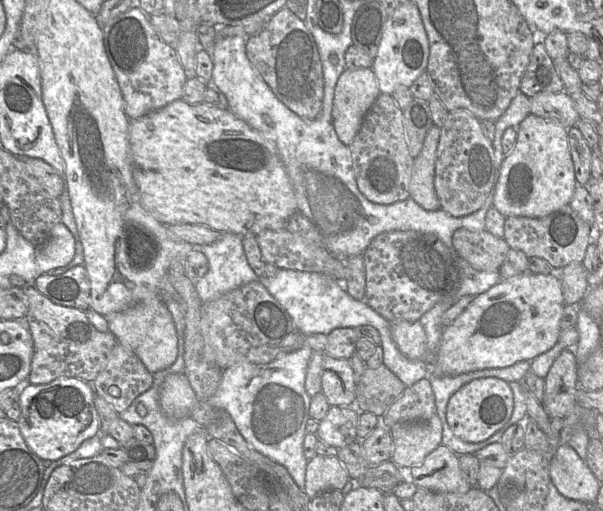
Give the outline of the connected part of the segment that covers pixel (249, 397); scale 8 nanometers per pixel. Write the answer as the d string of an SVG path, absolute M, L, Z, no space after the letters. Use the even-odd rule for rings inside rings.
M302 347L267 364L236 363L223 370L217 390L206 401L213 408L225 409L248 444L283 465L303 490L308 463L303 442L311 401L305 390L305 379L313 352L309 347Z

